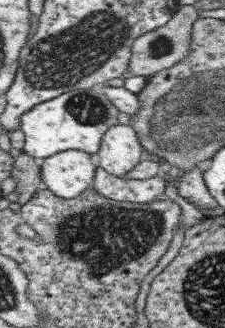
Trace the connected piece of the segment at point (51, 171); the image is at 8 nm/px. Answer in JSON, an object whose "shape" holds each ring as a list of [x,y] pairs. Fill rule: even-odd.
{"shape":[[[82,150],[62,151],[43,159],[41,164],[44,186],[64,199],[78,198],[93,189],[96,173],[90,153]]]}

